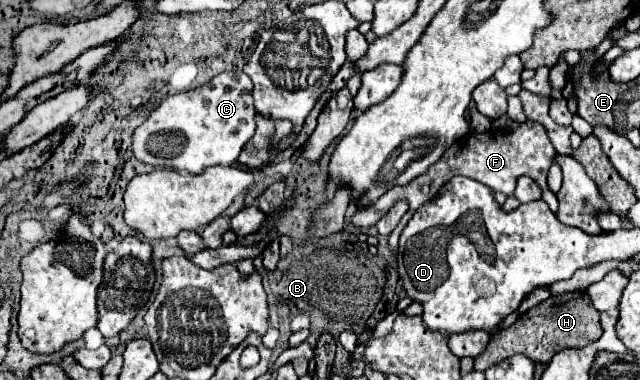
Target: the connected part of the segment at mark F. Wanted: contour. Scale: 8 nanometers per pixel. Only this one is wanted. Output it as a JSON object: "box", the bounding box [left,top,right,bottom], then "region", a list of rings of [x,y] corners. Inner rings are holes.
{"box":[350,121,559,230],"region":[[[524,121],[516,131],[510,131],[510,133],[496,133],[496,131],[486,131],[482,135],[470,133],[470,135],[458,139],[454,145],[450,145],[444,151],[444,155],[440,157],[440,161],[436,161],[436,165],[430,165],[428,173],[424,173],[424,177],[422,177],[426,181],[414,181],[404,187],[394,186],[374,203],[374,207],[357,209],[350,221],[360,230],[366,230],[375,226],[376,221],[400,200],[408,201],[410,207],[416,211],[422,203],[430,201],[442,189],[442,185],[446,181],[450,181],[454,175],[464,175],[464,177],[476,179],[476,181],[488,185],[492,191],[500,191],[504,195],[514,193],[514,183],[520,175],[528,175],[542,187],[544,197],[546,197],[544,201],[550,205],[552,212],[556,213],[559,202],[556,201],[556,193],[552,193],[546,183],[546,175],[548,175],[548,169],[550,169],[554,157],[556,157],[556,151],[552,149],[552,141],[548,139],[548,133],[546,133],[544,125],[540,125],[536,121]]]}

